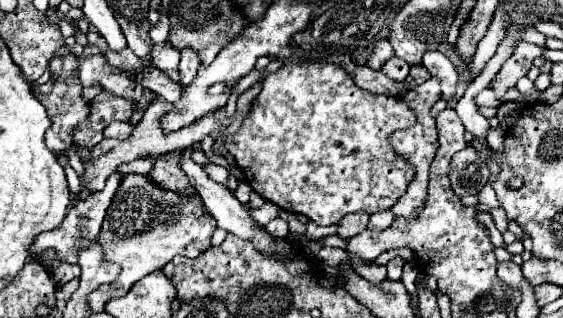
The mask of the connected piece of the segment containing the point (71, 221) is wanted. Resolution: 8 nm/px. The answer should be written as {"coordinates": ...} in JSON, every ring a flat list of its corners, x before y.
{"coordinates":[[114,173,108,177,106,181,106,187,94,195,90,195,86,201,78,201,66,215,66,219,62,221,62,227,56,227,54,231,46,231,42,235,38,235,38,239,34,239,34,257,38,257,44,249,56,249,58,251,58,257,60,261,70,261,70,263,76,263,78,261,78,251,82,247,86,247,92,239,98,237,100,233,100,225,102,225,102,219,106,215,106,209,110,207,112,203,112,197,120,185,120,179,122,175,120,173]]}

